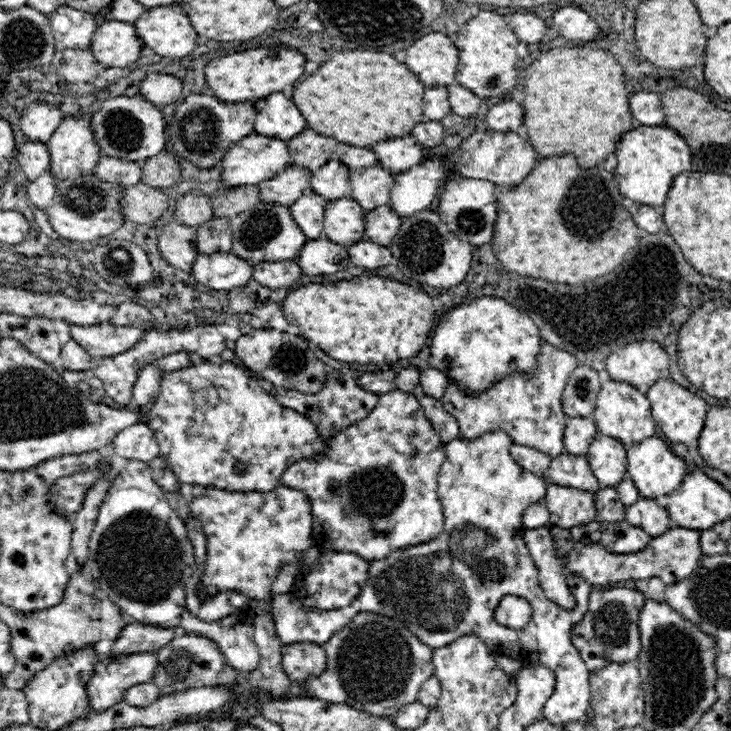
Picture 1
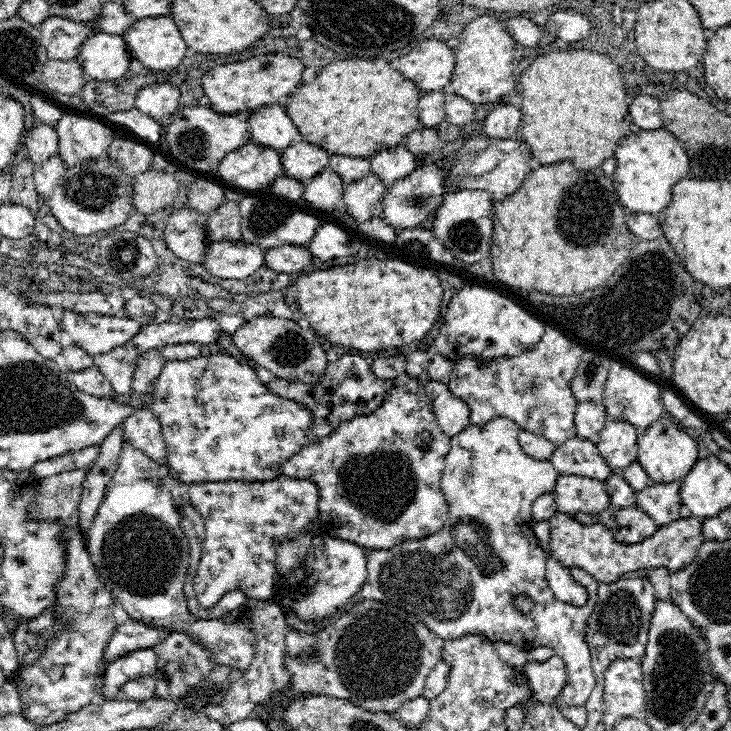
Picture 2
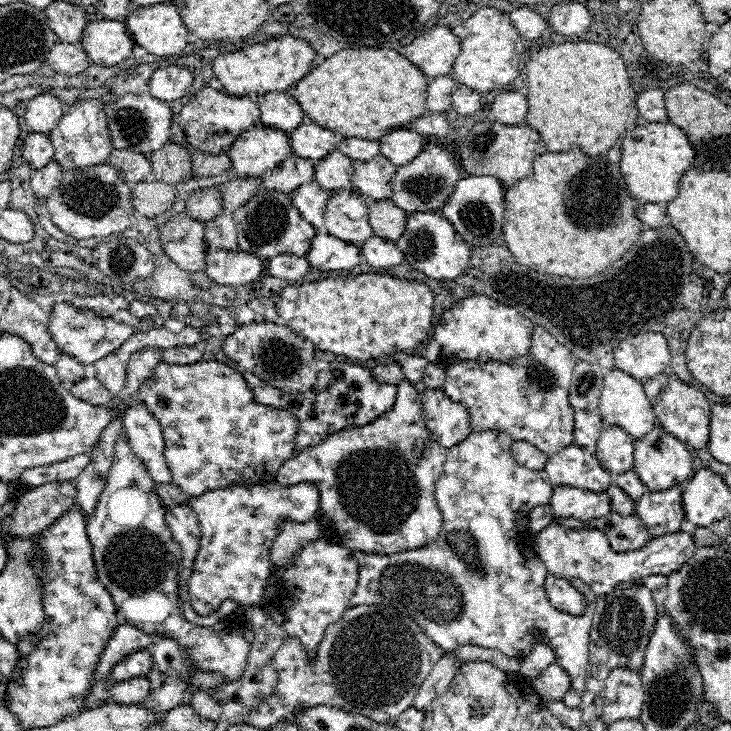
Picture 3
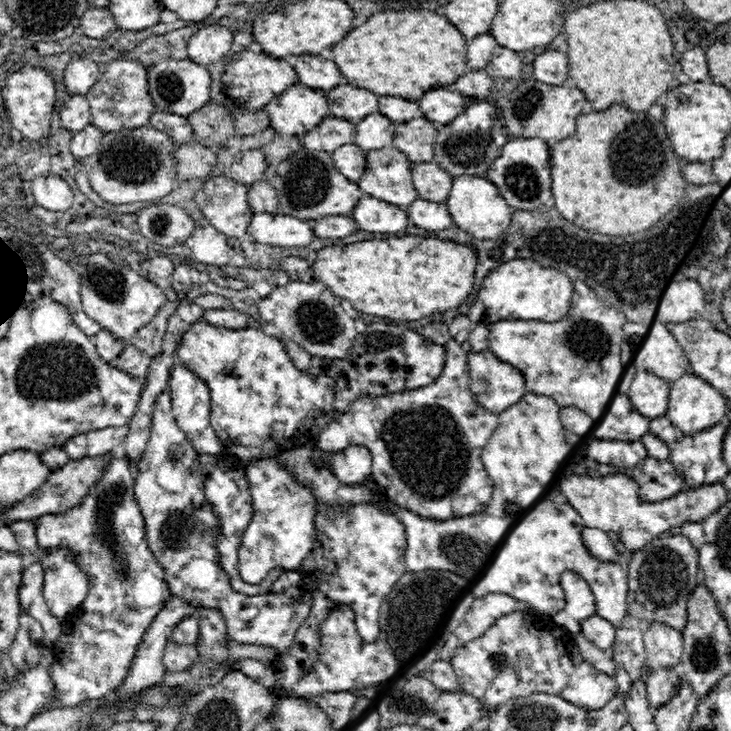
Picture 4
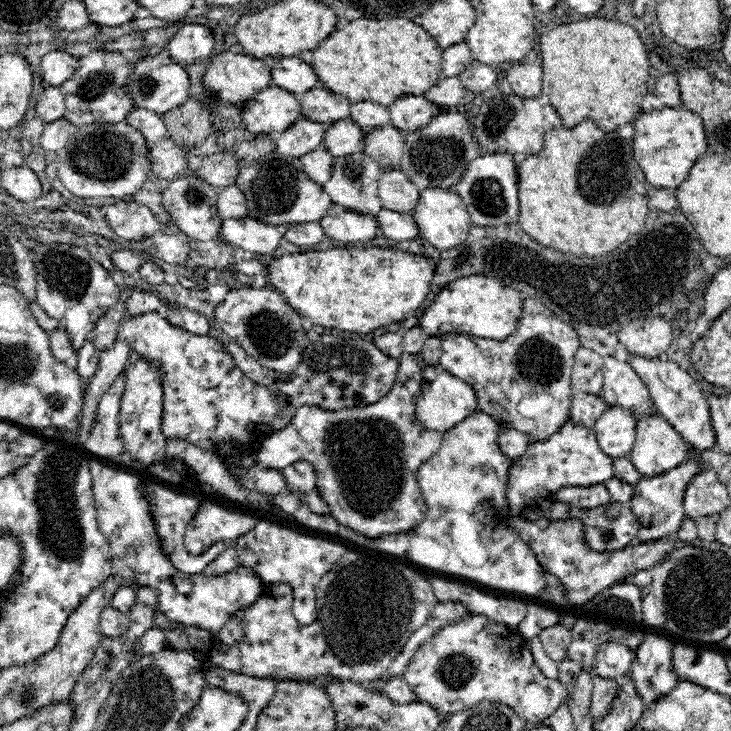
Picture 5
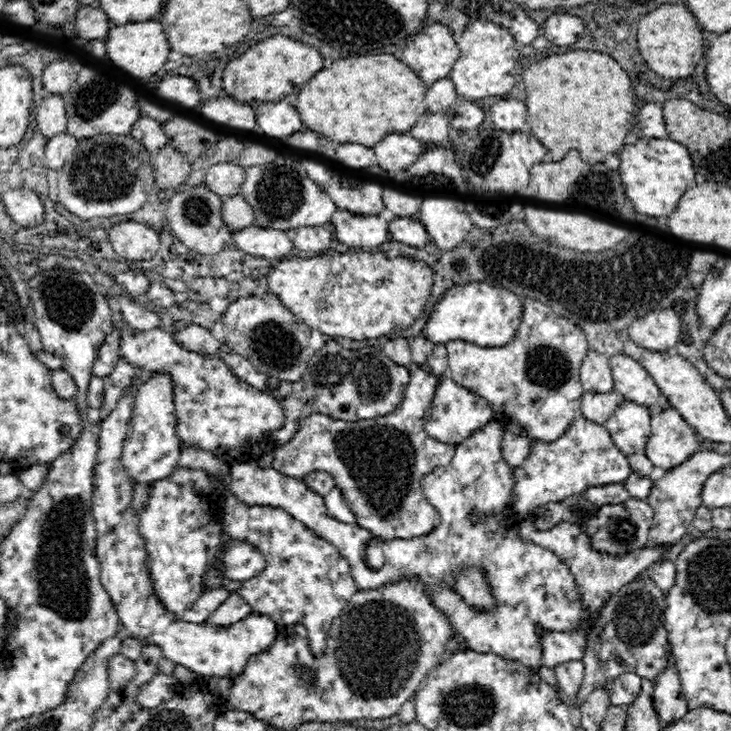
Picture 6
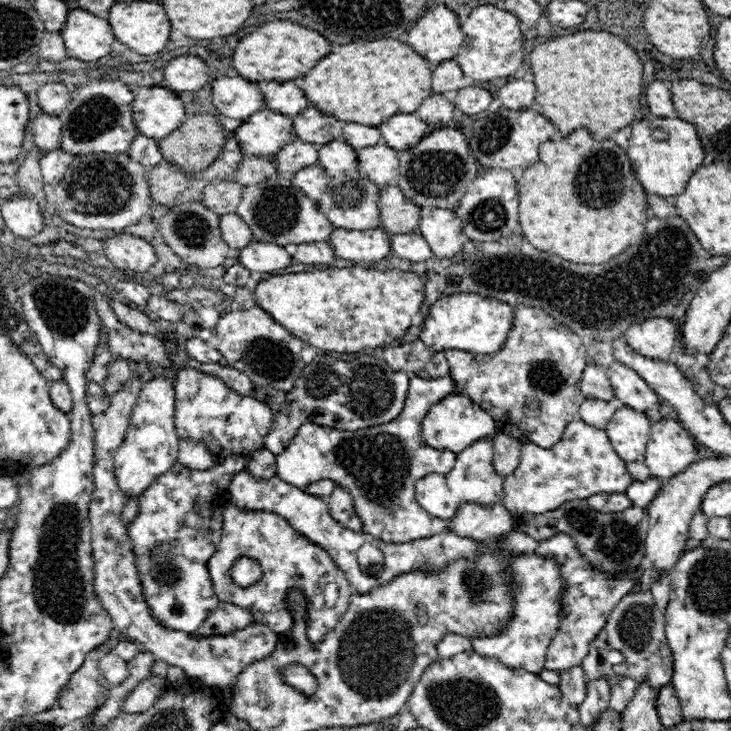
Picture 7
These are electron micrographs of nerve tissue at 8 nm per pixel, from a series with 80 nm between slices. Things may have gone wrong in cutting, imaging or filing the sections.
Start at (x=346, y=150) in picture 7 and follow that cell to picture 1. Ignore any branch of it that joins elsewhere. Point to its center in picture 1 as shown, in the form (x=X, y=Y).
(x=332, y=182)

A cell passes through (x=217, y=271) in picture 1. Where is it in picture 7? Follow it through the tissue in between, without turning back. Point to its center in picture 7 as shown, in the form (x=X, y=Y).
(x=260, y=257)

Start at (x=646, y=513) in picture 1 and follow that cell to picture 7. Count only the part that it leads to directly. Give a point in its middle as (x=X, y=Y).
(x=670, y=513)

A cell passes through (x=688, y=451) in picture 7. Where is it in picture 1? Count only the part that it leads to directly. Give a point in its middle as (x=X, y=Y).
(x=657, y=473)

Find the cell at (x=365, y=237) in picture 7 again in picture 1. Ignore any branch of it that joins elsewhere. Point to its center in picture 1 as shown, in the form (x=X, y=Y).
(x=322, y=258)

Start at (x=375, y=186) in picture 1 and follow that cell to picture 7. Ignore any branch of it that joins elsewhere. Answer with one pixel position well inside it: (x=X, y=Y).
(x=380, y=164)

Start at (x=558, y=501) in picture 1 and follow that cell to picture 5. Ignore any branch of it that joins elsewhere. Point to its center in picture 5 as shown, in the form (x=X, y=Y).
(x=587, y=498)

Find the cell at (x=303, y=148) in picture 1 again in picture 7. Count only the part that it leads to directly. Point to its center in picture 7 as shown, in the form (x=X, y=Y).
(x=313, y=126)

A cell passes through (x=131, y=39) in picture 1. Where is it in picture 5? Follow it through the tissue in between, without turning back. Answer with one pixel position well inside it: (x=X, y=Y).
(x=110, y=2)

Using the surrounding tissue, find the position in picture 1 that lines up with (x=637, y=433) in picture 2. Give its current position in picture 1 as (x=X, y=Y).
(x=630, y=446)

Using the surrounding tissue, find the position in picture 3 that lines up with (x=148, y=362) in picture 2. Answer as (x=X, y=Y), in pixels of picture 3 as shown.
(x=145, y=368)

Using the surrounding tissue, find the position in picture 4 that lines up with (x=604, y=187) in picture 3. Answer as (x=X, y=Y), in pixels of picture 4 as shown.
(x=646, y=148)

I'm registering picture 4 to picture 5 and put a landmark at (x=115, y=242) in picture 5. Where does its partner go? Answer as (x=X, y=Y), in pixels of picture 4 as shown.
(x=152, y=246)

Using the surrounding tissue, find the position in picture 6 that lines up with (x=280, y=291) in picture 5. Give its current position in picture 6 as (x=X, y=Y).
(x=286, y=300)

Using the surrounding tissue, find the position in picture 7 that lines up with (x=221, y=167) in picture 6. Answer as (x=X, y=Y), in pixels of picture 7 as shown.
(x=215, y=187)

